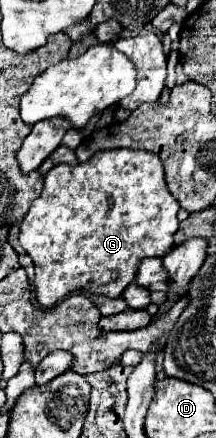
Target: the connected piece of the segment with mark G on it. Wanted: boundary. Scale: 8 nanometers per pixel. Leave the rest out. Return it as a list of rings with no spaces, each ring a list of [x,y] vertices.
[[[109,149],[109,151],[99,151],[95,153],[89,161],[79,163],[79,165],[55,165],[51,169],[51,173],[45,175],[45,183],[43,183],[43,191],[39,195],[39,199],[35,199],[25,215],[25,219],[21,221],[21,233],[19,233],[19,245],[27,251],[27,255],[33,259],[35,265],[35,281],[33,281],[33,291],[35,297],[39,301],[41,307],[53,307],[57,301],[61,301],[63,297],[71,295],[71,293],[97,293],[97,295],[107,295],[107,297],[119,297],[123,293],[123,289],[133,283],[135,279],[135,269],[139,265],[139,261],[143,257],[163,257],[165,253],[169,253],[173,249],[173,235],[179,229],[179,221],[177,221],[177,211],[179,211],[179,203],[175,201],[175,197],[171,197],[167,185],[165,185],[165,177],[163,177],[163,165],[159,163],[159,157],[151,151],[131,151],[131,149]]]

